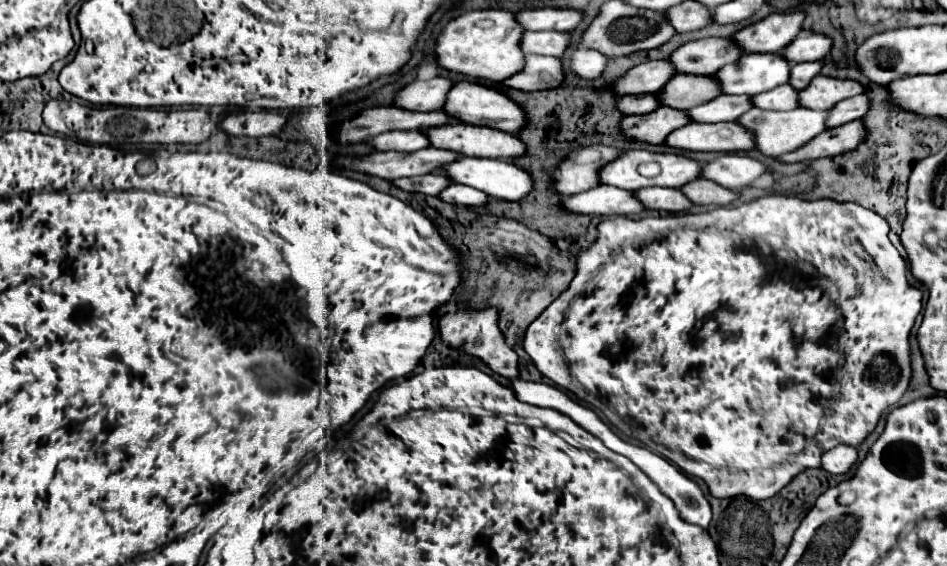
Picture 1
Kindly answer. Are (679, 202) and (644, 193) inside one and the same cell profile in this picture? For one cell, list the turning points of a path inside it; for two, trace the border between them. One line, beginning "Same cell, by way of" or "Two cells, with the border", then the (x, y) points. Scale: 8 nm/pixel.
Same cell, by way of (662, 194)

